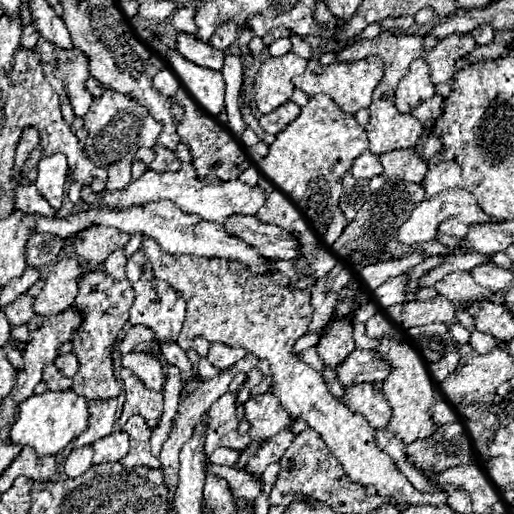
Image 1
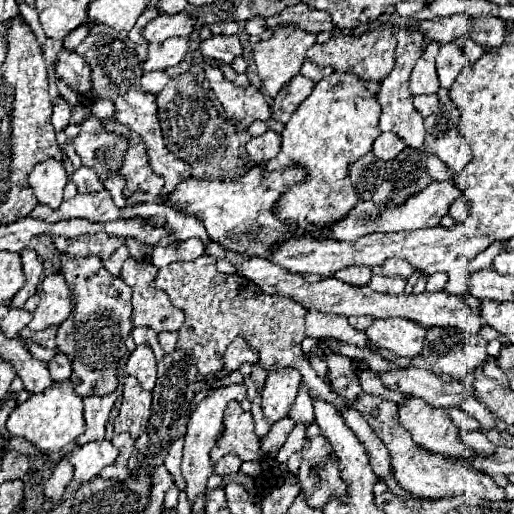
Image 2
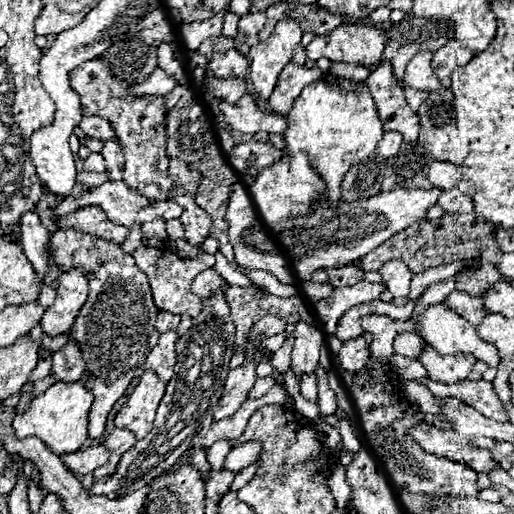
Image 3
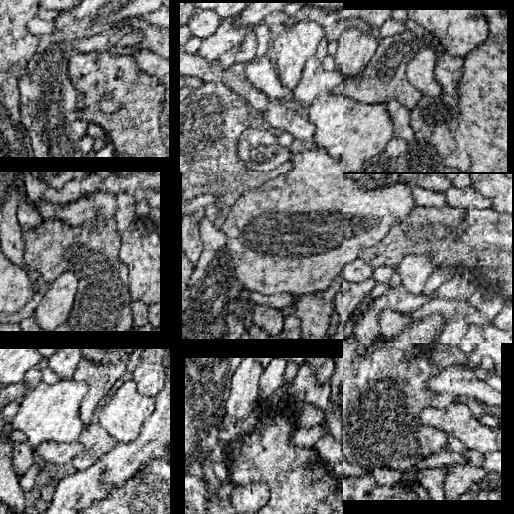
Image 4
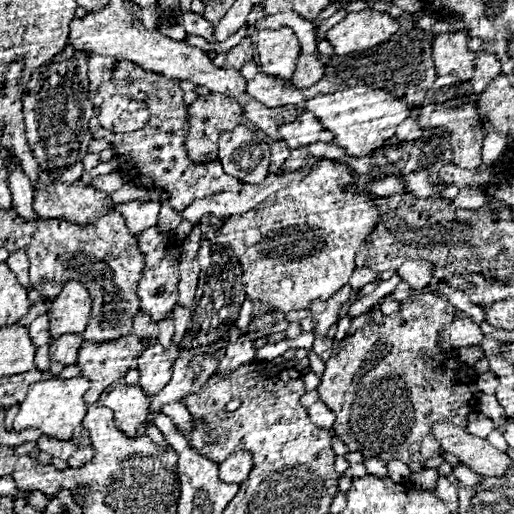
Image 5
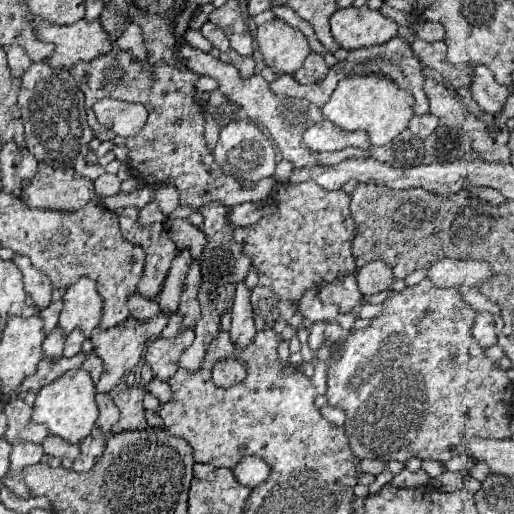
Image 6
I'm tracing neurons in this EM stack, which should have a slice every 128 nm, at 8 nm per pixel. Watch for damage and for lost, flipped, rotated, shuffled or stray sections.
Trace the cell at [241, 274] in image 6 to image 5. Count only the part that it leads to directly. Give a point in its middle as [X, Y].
[221, 292]

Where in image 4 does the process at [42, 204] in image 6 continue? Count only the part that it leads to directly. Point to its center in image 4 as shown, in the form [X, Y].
[84, 209]

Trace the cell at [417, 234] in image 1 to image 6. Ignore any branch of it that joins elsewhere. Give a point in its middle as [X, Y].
[305, 240]

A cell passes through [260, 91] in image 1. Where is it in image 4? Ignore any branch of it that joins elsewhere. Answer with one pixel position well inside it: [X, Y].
[293, 48]

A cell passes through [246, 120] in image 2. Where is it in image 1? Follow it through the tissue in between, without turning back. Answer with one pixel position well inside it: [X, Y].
[204, 87]

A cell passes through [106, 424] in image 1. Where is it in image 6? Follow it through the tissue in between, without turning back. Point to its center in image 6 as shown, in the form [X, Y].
[121, 347]

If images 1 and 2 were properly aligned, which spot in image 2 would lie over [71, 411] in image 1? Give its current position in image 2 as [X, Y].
[62, 418]

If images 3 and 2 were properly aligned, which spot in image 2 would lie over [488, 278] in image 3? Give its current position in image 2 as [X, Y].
[500, 272]

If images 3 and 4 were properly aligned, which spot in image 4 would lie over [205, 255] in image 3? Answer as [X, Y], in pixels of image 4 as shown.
[197, 249]

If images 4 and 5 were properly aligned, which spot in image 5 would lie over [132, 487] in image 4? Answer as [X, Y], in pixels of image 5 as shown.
[128, 484]

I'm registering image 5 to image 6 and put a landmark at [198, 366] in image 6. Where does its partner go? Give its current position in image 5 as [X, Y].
[196, 373]

